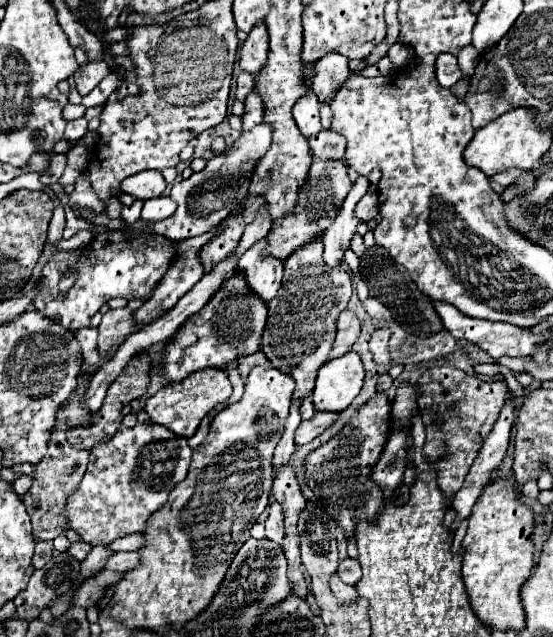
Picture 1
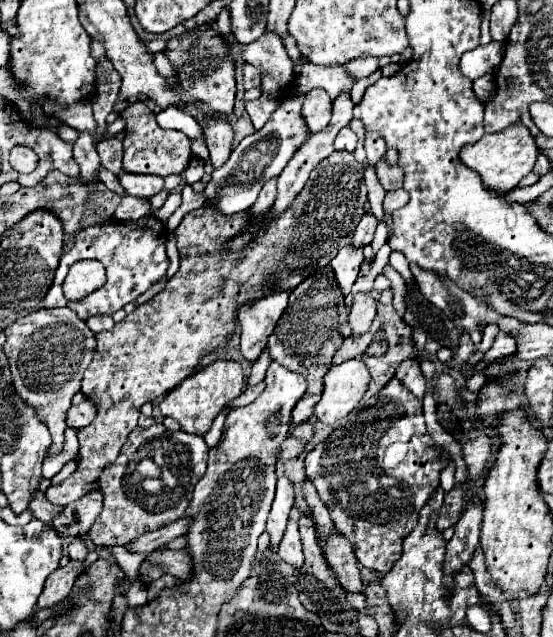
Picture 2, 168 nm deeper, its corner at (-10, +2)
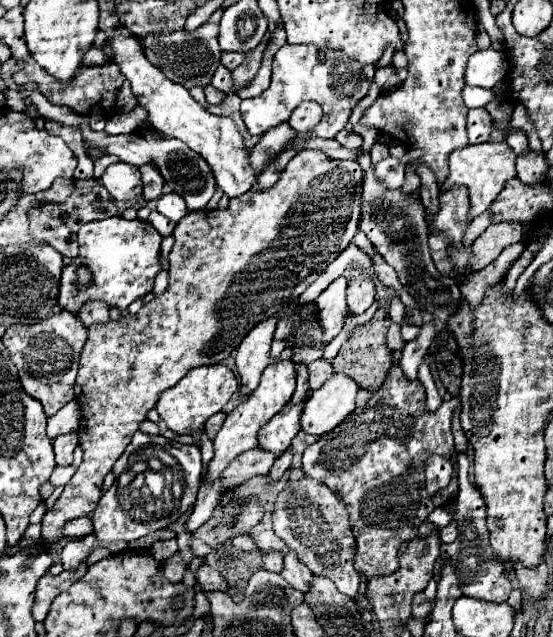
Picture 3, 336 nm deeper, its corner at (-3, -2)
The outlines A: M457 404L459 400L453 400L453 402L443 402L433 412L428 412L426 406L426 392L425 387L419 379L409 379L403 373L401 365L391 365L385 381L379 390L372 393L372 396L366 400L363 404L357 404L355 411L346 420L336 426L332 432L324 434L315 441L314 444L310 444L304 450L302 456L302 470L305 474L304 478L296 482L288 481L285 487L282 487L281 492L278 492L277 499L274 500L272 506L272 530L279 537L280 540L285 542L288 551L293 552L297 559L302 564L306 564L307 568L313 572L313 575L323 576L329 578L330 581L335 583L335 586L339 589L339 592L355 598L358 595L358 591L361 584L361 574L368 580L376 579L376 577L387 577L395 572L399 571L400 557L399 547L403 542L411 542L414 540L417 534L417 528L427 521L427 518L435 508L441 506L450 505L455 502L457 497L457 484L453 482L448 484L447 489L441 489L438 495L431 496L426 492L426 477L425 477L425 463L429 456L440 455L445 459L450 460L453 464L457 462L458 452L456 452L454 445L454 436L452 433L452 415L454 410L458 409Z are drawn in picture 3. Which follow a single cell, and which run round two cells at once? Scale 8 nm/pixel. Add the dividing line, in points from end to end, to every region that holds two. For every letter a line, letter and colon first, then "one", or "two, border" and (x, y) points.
A: two, border (305, 475), (322, 481), (347, 506), (351, 530), (356, 542), (353, 566), (359, 572)

